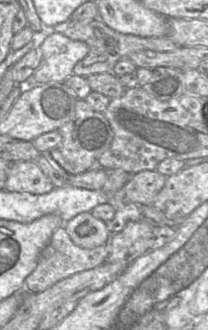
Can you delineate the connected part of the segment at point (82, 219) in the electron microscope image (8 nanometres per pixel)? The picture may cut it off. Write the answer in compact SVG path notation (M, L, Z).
M90 212L79 213L63 227L73 243L85 249L106 245L111 236L106 222L95 218Z

